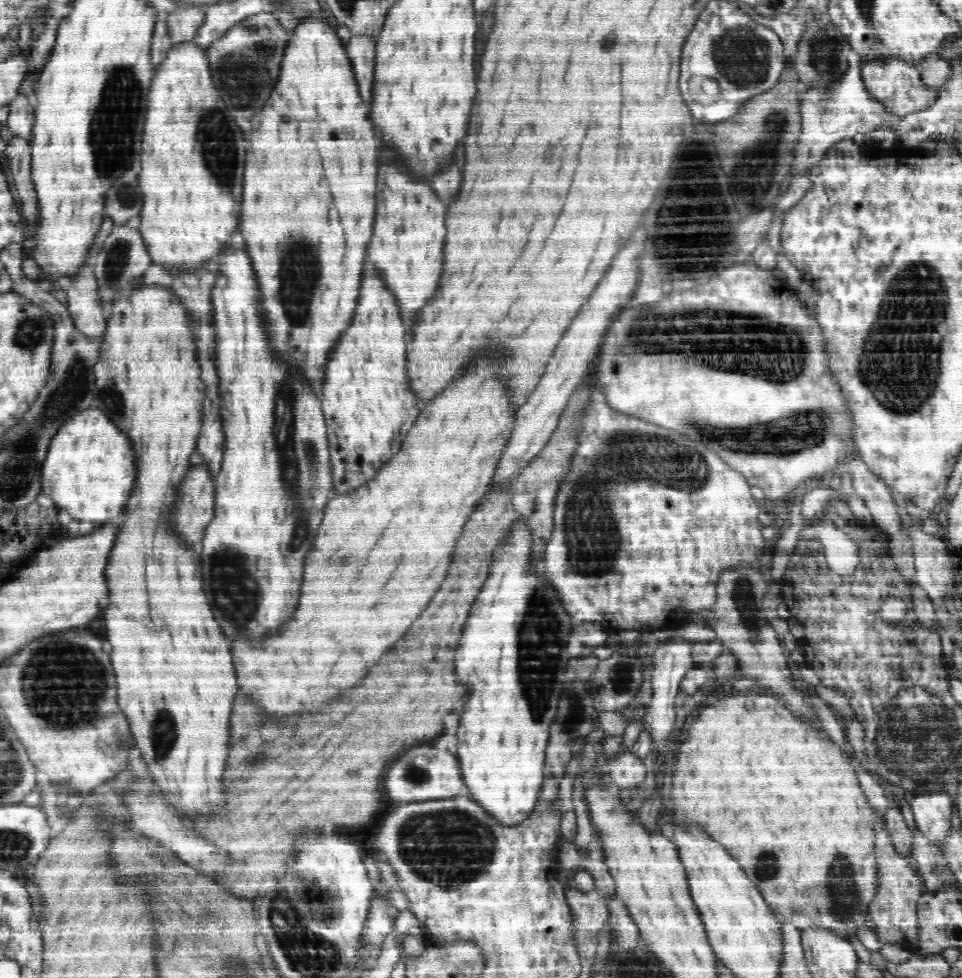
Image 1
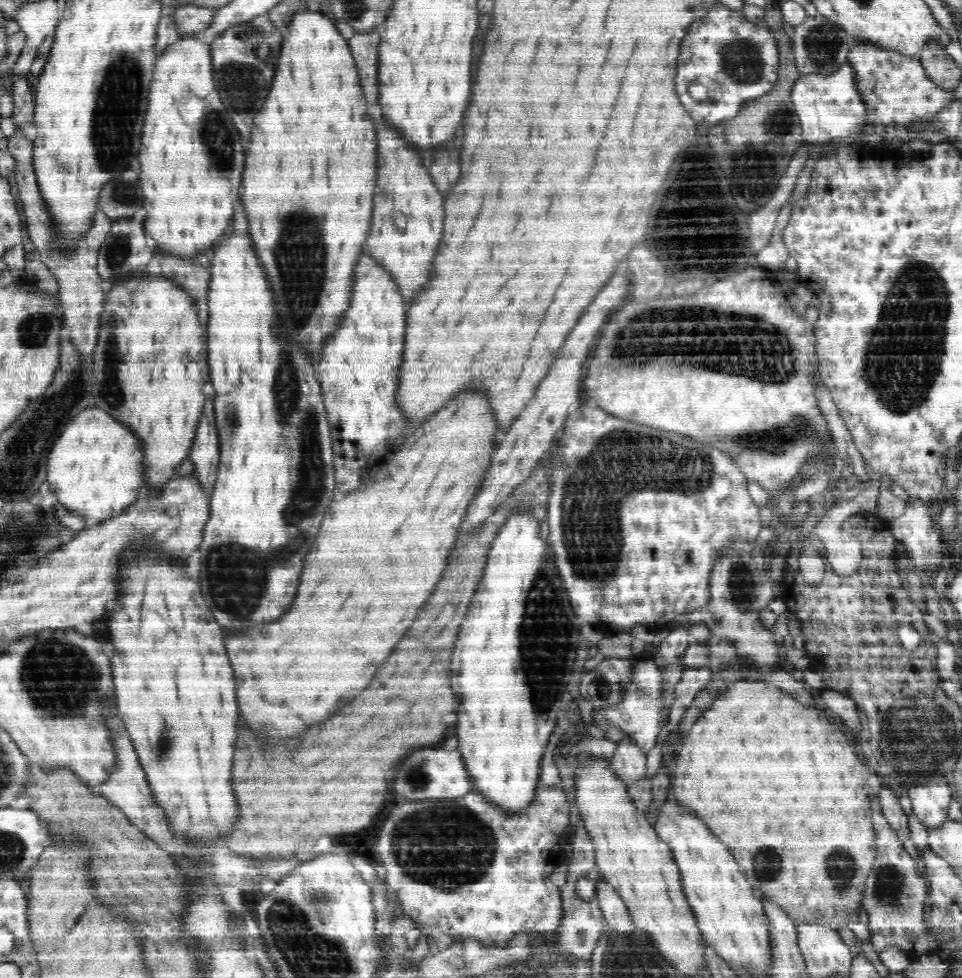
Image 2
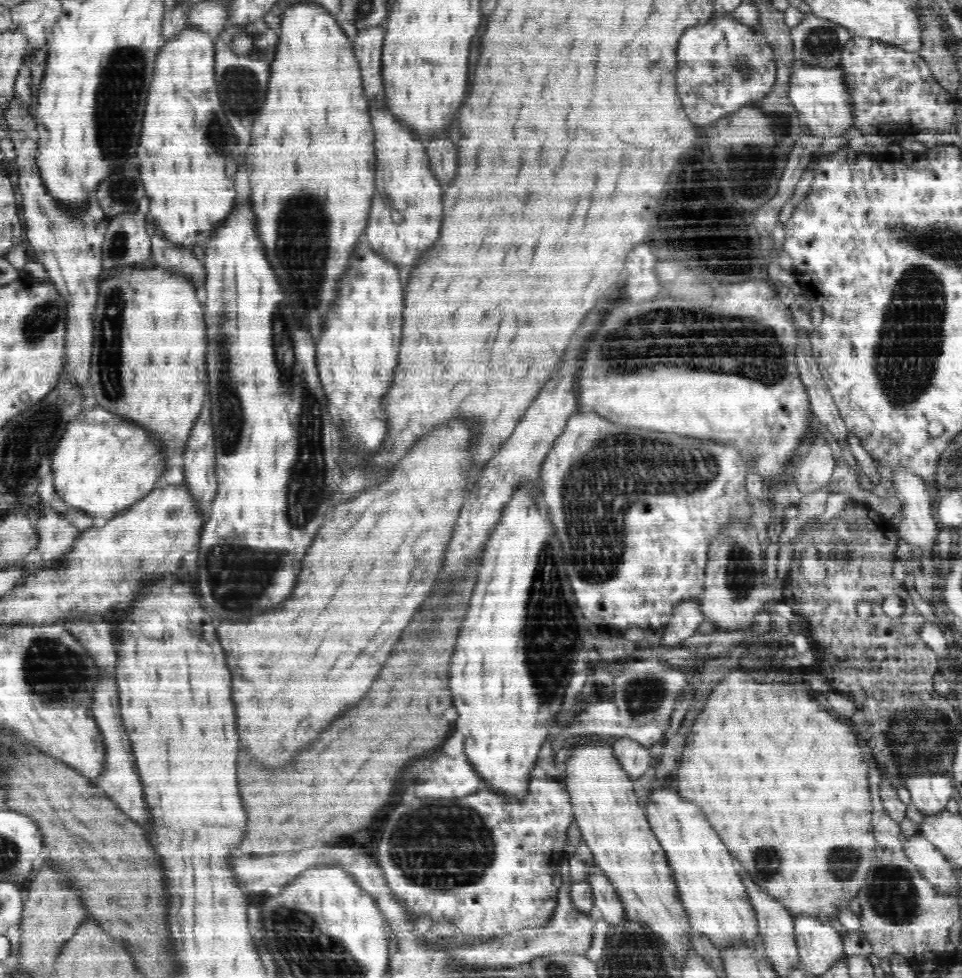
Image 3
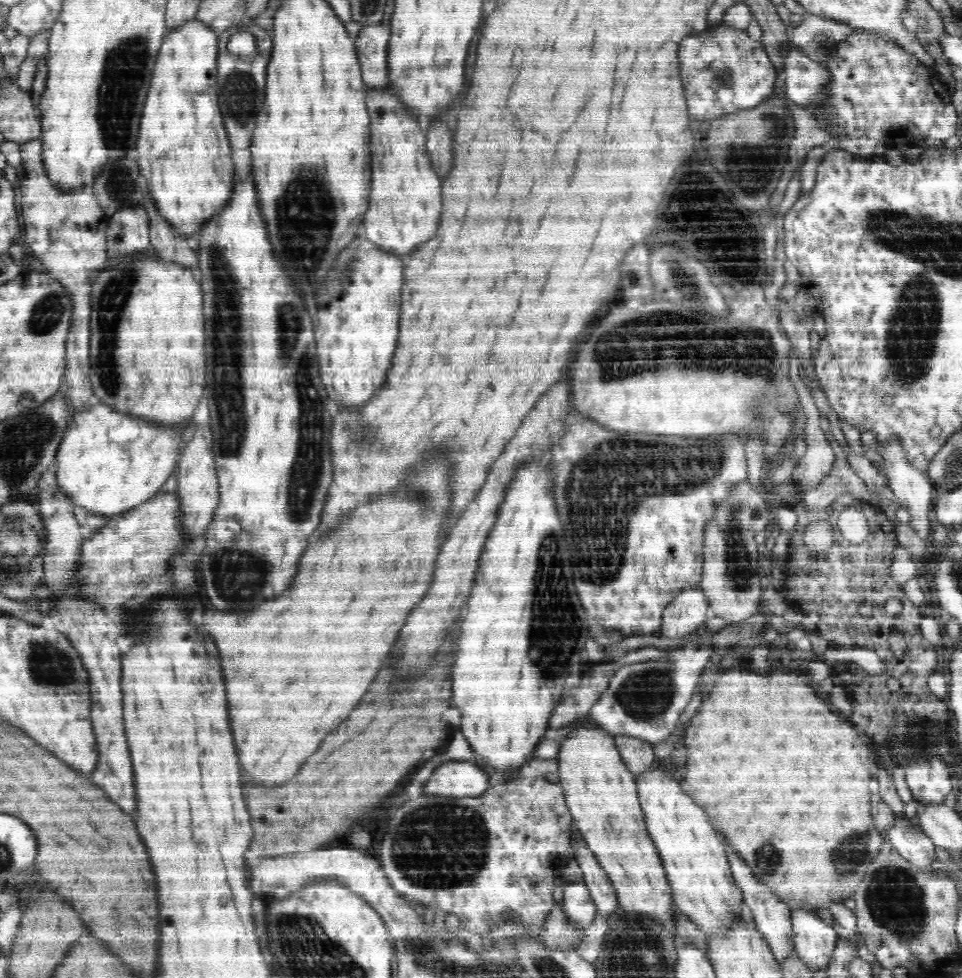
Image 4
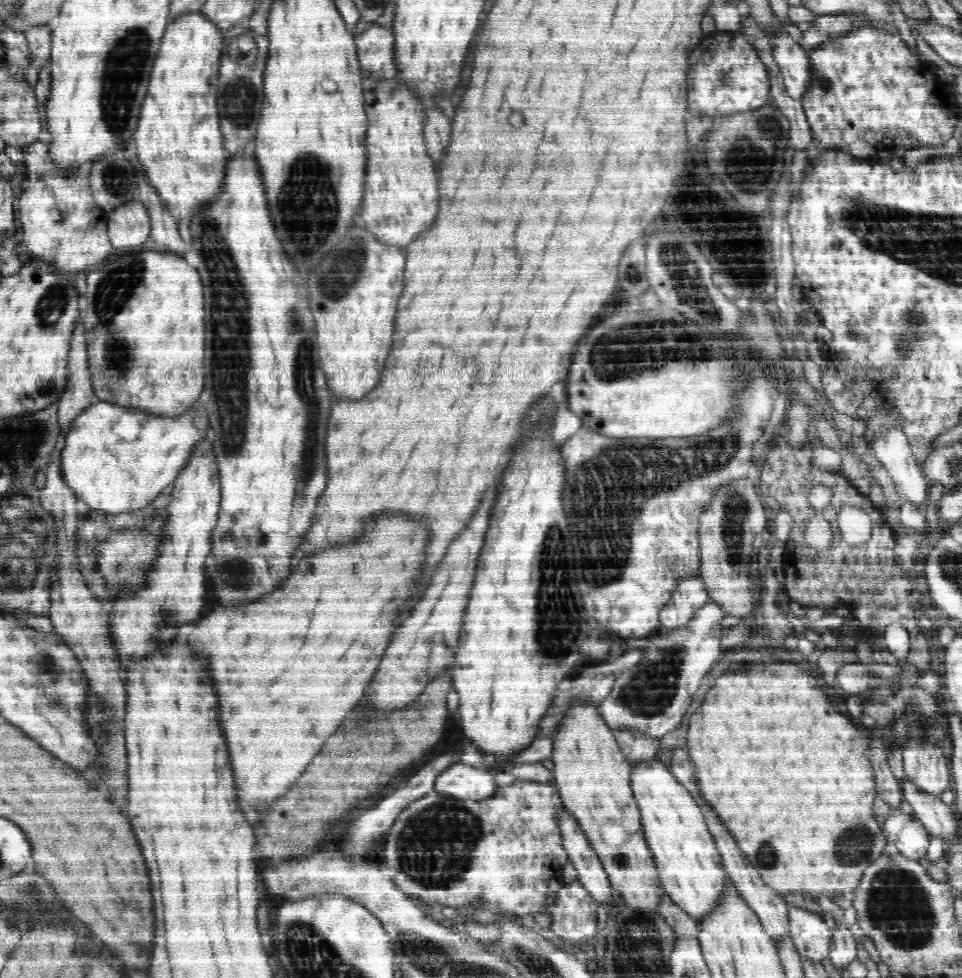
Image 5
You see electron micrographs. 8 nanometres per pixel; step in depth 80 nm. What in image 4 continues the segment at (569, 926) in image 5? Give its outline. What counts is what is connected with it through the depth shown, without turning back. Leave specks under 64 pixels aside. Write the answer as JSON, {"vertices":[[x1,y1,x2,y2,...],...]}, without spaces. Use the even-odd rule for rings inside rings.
{"vertices":[[568,883,563,888,562,901,564,915,575,930,587,930,595,920,597,908,592,900,587,884]]}

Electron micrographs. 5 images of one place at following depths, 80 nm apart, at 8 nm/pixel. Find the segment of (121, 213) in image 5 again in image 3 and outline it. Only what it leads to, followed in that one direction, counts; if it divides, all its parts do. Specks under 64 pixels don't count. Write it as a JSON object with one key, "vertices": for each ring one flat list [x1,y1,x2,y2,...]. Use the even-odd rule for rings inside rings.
{"vertices":[[142,212,122,213,111,218,104,242,104,270,140,264,151,258,151,229]]}

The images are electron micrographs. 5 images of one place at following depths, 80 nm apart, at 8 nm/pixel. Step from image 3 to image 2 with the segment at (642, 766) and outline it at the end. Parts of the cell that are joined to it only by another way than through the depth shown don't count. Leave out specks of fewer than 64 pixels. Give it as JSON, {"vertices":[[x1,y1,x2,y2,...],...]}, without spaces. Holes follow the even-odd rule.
{"vertices":[[625,738,617,743,610,758,610,769,620,781,630,785,646,777,646,753,634,741]]}

